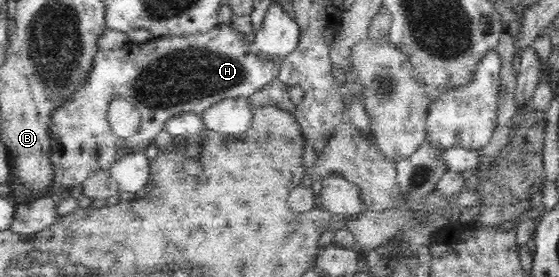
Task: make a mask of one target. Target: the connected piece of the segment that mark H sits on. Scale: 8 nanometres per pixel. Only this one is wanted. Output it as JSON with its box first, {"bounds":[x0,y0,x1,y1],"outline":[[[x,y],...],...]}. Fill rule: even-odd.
{"bounds":[52,16,281,187],"outline":[[[217,16],[214,26],[192,34],[166,34],[154,36],[142,43],[126,41],[119,47],[100,49],[94,59],[94,68],[85,89],[79,90],[71,101],[54,113],[52,133],[52,159],[56,167],[56,185],[75,187],[88,180],[94,172],[109,170],[118,158],[128,153],[145,151],[154,144],[154,138],[163,131],[165,122],[182,113],[198,116],[206,108],[227,98],[248,98],[265,86],[279,79],[281,64],[271,57],[264,57],[253,51],[252,36],[234,30],[234,18],[223,20]],[[116,98],[125,98],[134,103],[140,113],[141,124],[138,132],[128,138],[114,135],[108,123],[108,106]]]}

